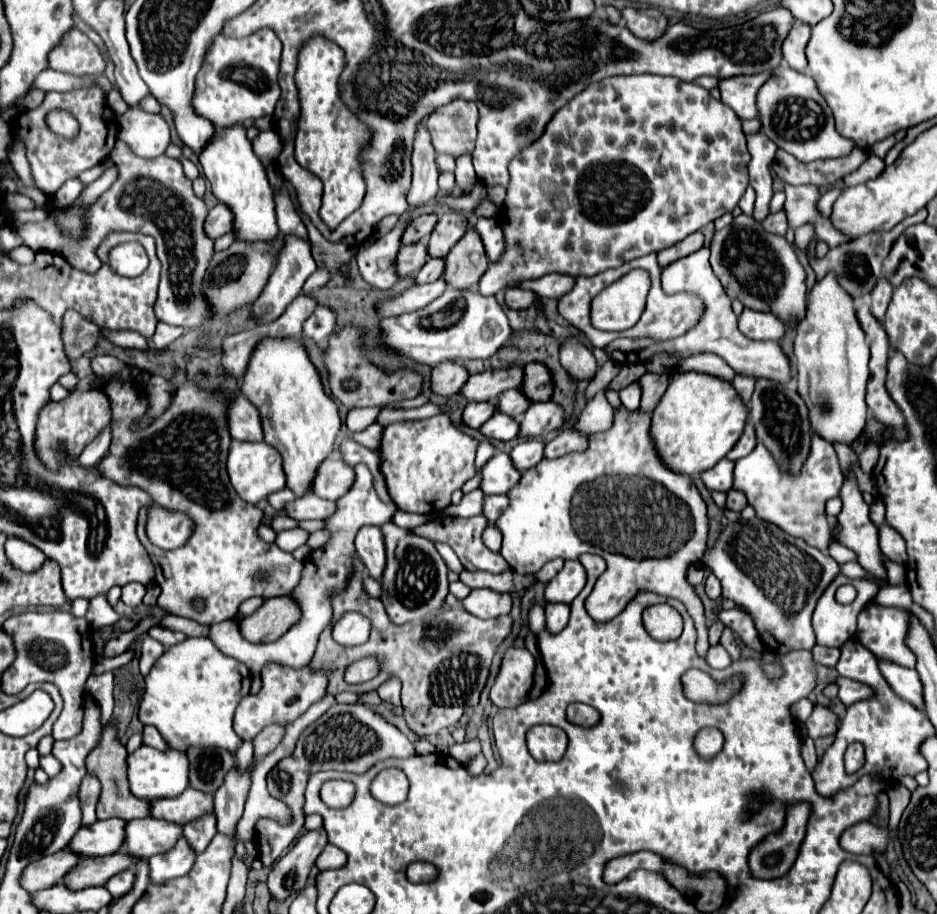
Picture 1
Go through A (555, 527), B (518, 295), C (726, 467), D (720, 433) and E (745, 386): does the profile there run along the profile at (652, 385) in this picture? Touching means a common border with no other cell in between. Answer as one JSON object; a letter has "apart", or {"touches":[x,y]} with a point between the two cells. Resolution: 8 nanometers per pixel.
{"A":{"touches":[644,412]},"B":"apart","C":"apart","D":{"touches":[663,393]},"E":"apart"}

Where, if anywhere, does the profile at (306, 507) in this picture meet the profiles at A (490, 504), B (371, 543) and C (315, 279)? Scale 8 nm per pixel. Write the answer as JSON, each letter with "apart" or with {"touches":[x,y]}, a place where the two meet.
{"A":"apart","B":"apart","C":"apart"}

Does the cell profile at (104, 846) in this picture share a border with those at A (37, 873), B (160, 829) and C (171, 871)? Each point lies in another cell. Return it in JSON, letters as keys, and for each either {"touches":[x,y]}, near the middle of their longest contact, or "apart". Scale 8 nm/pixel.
{"A":{"touches":[75,852]},"B":{"touches":[124,835]},"C":"apart"}

